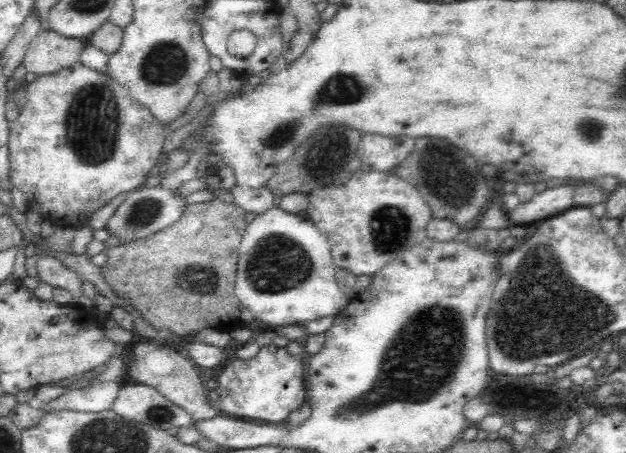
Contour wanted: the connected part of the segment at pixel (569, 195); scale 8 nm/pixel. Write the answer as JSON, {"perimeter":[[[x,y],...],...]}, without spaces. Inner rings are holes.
{"perimeter":[[[561,183],[555,188],[546,188],[538,192],[534,199],[528,203],[520,203],[516,209],[509,210],[506,215],[509,221],[516,226],[524,226],[530,221],[548,218],[565,209],[572,208],[574,204],[574,192],[578,185]]]}

